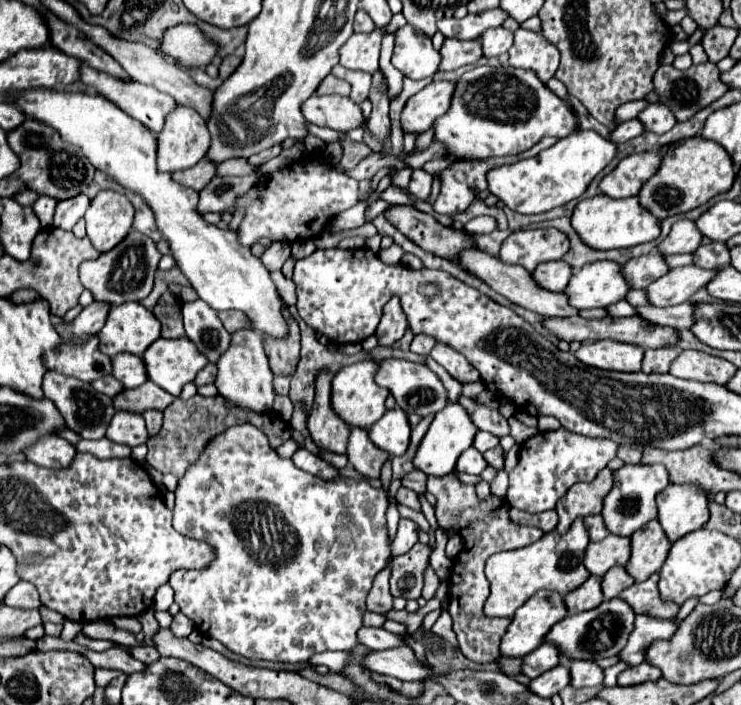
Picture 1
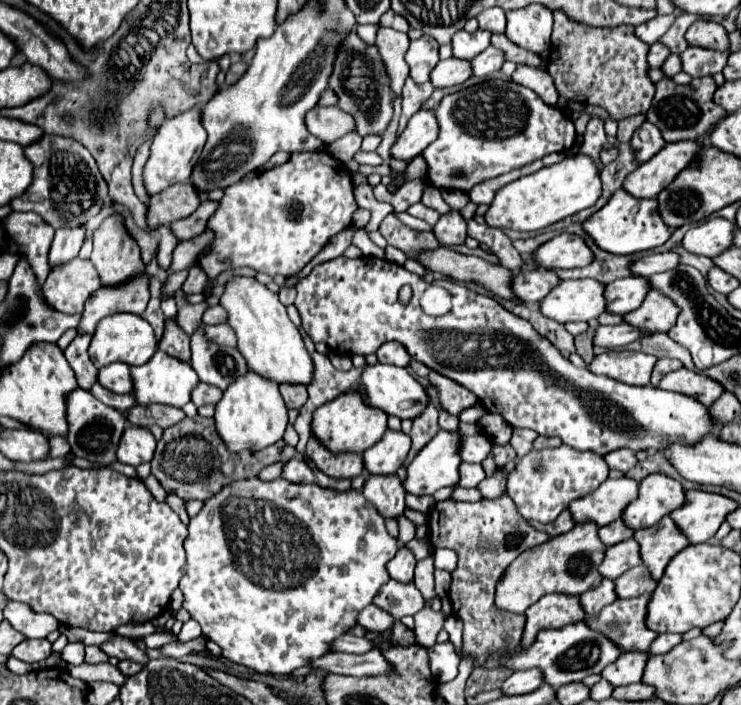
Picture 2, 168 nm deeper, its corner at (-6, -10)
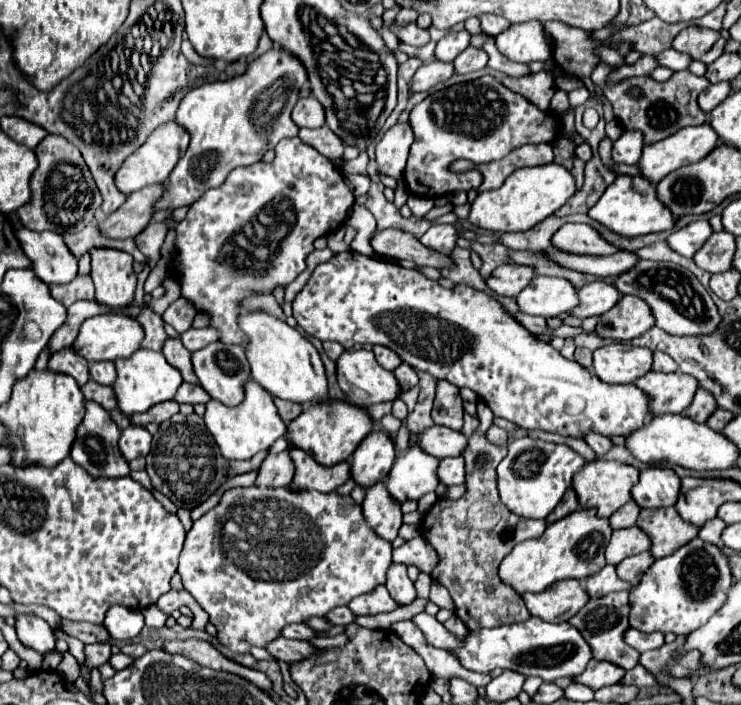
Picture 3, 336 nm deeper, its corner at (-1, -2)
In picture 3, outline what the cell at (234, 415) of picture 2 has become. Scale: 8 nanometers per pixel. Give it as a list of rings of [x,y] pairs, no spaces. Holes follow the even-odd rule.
[[[253,379],[245,385],[245,399],[241,407],[225,407],[213,399],[205,407],[205,425],[225,459],[251,459],[255,453],[269,449],[285,433],[285,423],[277,415],[273,397],[259,383],[253,383]]]

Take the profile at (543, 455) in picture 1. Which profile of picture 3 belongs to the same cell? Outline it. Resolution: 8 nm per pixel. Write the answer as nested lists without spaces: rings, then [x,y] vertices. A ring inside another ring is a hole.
[[[521,437],[509,445],[507,457],[497,465],[497,489],[501,501],[519,517],[545,519],[571,487],[573,475],[585,465],[585,459],[567,445],[545,443],[541,439]]]

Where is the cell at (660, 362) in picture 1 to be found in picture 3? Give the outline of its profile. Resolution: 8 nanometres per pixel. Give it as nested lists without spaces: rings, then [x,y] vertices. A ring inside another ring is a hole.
[[[655,351],[653,353],[653,371],[661,371],[661,373],[675,373],[677,371],[677,363],[663,351]]]

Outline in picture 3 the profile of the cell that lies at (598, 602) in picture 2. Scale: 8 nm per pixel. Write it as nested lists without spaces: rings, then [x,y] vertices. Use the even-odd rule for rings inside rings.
[[[607,565],[599,573],[585,579],[585,589],[587,589],[587,593],[591,597],[603,597],[603,595],[607,595],[611,591],[629,591],[631,583],[617,577],[615,565]]]

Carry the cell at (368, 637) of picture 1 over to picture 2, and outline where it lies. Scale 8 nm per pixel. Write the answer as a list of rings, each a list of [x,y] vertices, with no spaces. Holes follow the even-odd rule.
[[[344,635],[342,639],[338,639],[338,643],[334,643],[336,651],[346,651],[346,653],[368,653],[370,649],[374,649],[374,641],[366,639],[366,637],[356,637],[356,635]]]

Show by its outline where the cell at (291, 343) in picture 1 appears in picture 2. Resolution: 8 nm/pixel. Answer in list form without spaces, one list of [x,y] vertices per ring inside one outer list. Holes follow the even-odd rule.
[[[282,383],[280,385],[280,393],[282,393],[282,397],[284,397],[284,401],[286,401],[288,407],[300,409],[306,403],[306,387],[302,387],[302,385]]]

